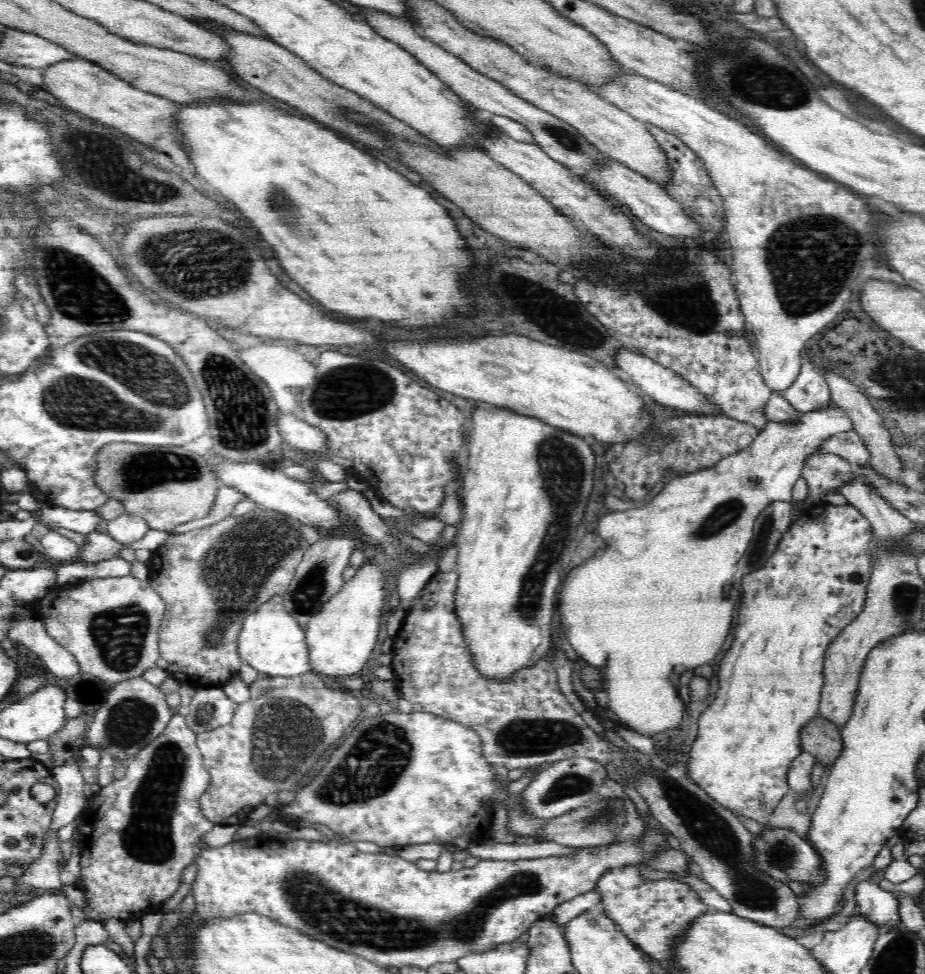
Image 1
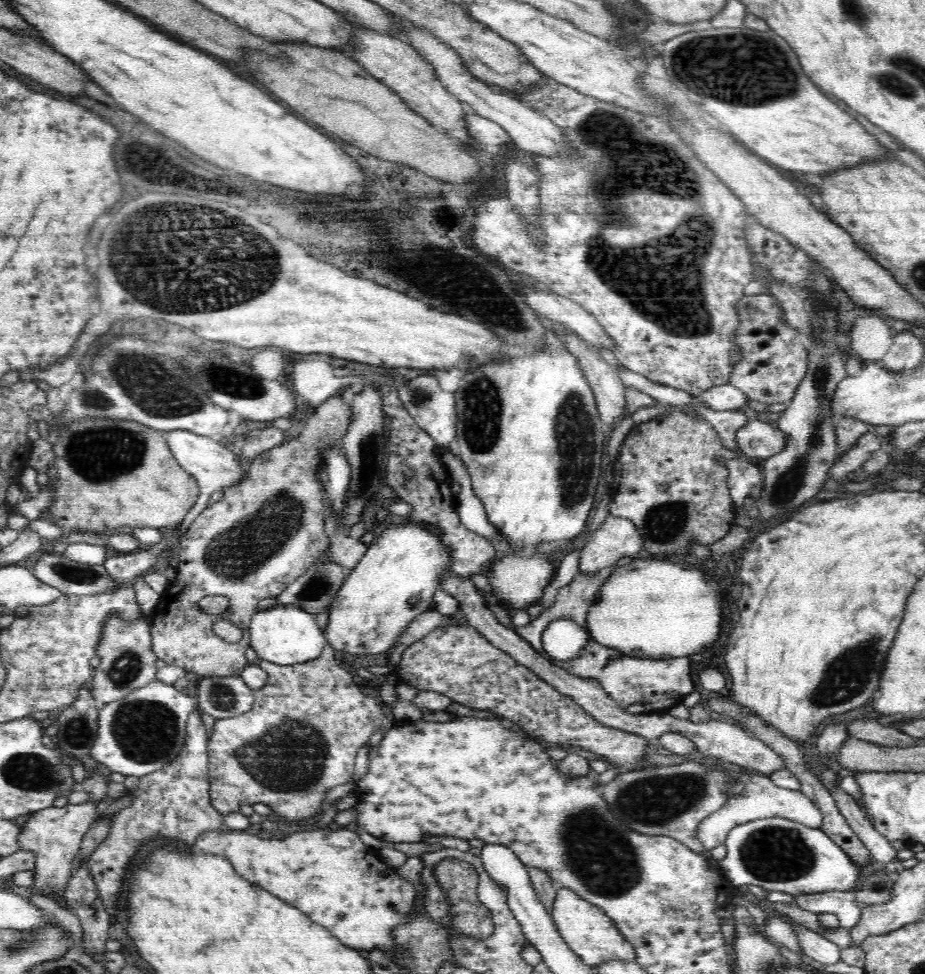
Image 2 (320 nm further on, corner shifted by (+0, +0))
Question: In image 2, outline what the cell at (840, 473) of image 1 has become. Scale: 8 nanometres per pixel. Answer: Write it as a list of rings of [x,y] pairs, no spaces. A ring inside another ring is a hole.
[[[747,418],[744,426],[736,432],[736,449],[749,460],[768,459],[784,450],[788,437],[782,431],[774,430],[768,422]]]

